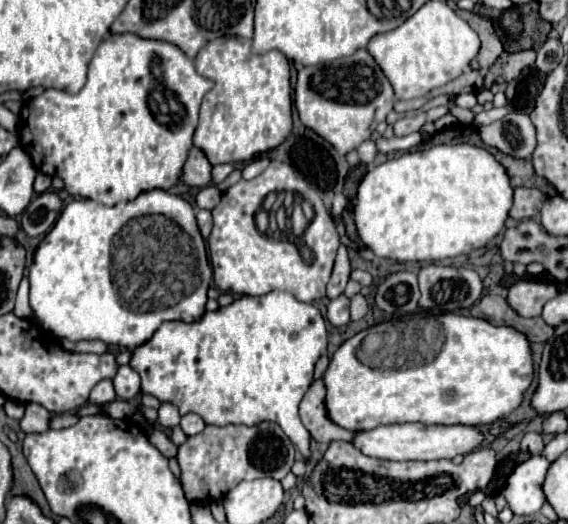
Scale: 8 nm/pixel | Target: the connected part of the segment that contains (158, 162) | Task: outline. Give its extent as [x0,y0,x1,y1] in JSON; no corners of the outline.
[18,33,212,205]

